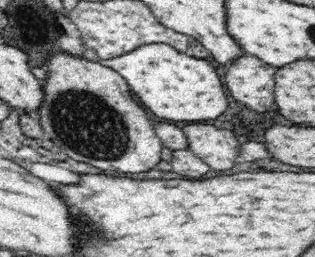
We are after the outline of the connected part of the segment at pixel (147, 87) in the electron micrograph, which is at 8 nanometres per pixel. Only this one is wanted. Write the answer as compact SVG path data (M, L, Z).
M165 43L140 45L129 53L113 59L96 58L104 66L117 70L139 101L155 115L179 125L191 122L207 122L227 109L227 97L223 83L213 65L201 58L189 56Z

